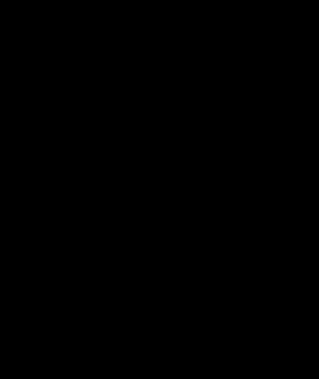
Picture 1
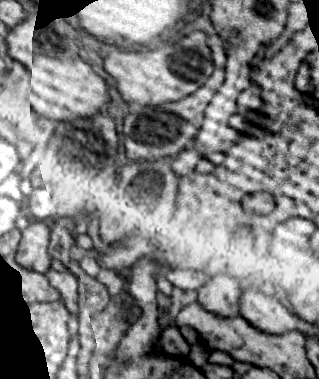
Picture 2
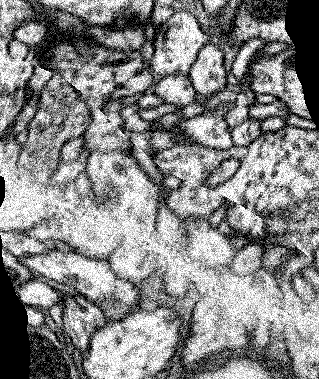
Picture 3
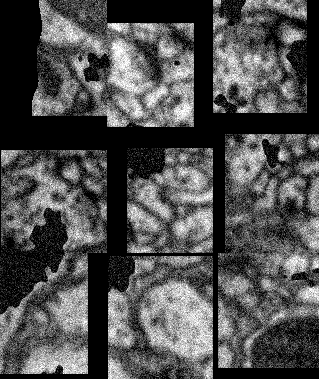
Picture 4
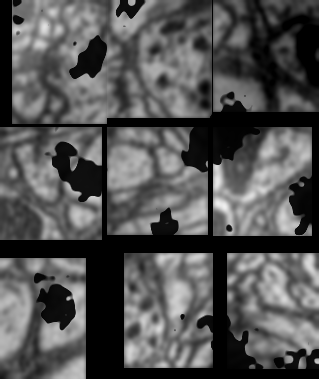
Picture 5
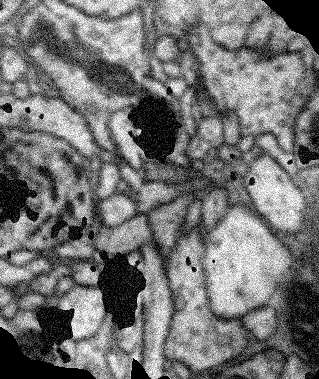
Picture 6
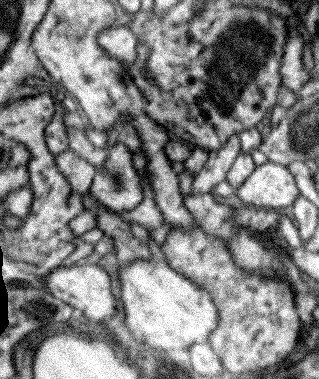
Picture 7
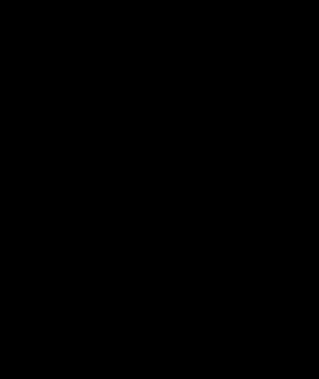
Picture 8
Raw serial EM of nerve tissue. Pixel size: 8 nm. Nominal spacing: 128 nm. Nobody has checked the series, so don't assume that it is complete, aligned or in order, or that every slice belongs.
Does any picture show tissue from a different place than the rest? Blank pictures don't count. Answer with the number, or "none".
none

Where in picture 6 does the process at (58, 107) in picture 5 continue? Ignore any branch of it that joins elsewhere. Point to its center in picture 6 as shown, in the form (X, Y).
(232, 129)

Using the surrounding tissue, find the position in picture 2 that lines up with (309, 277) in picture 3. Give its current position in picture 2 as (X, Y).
(285, 91)

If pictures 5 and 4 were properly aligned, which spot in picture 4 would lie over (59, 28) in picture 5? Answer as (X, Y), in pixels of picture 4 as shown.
(85, 181)

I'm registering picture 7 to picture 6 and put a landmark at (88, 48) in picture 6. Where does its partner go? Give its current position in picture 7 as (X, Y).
(70, 28)

